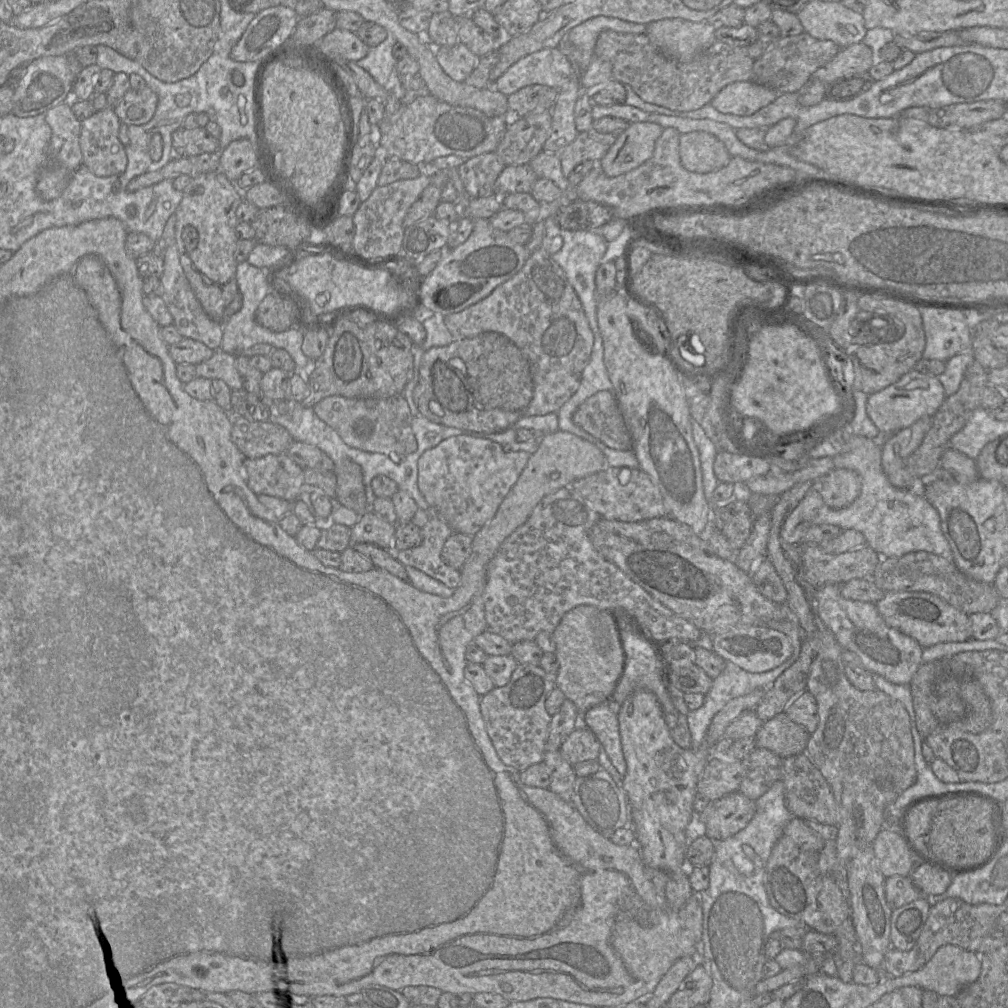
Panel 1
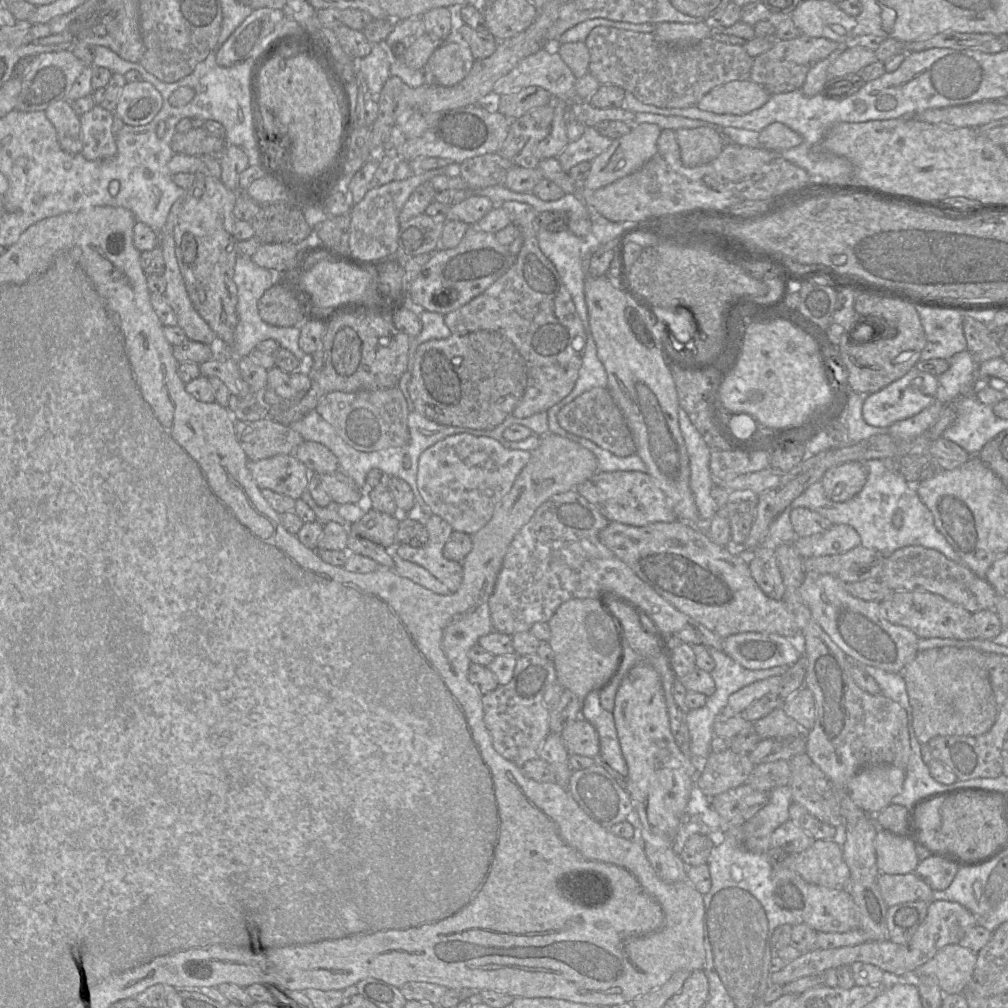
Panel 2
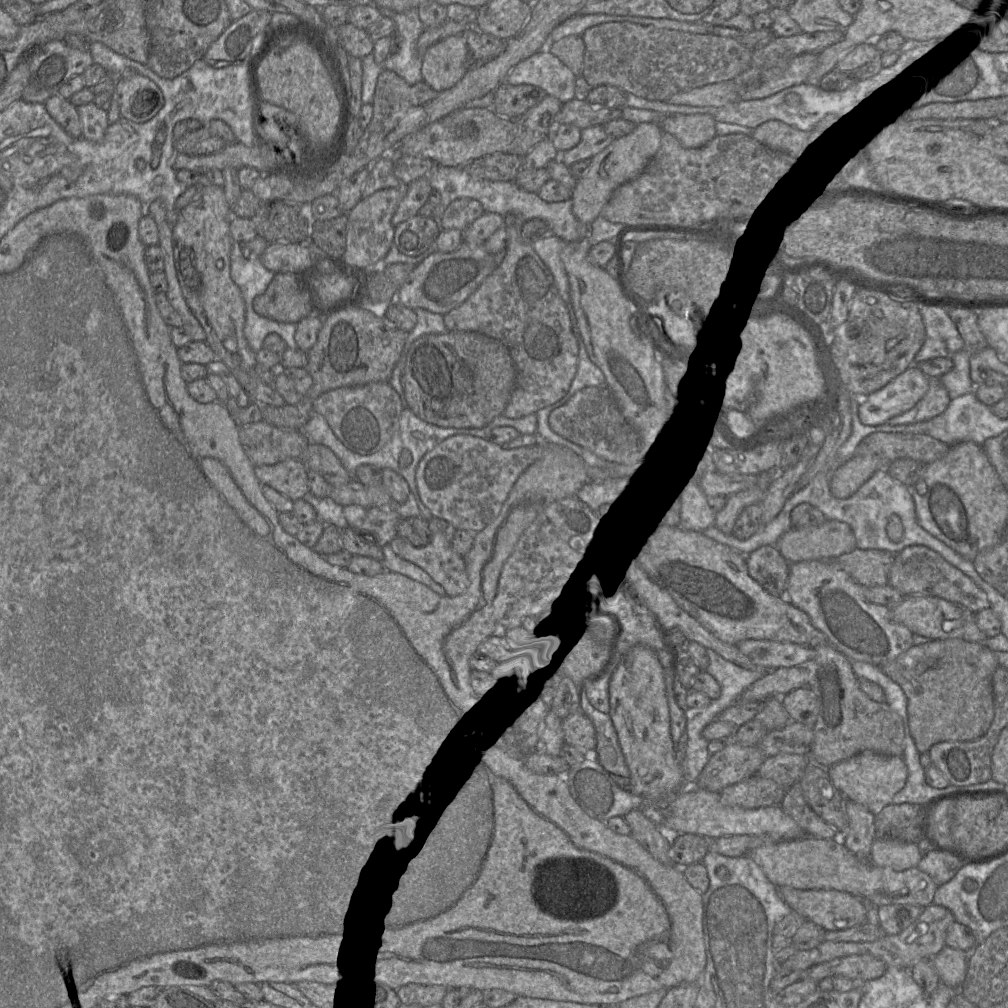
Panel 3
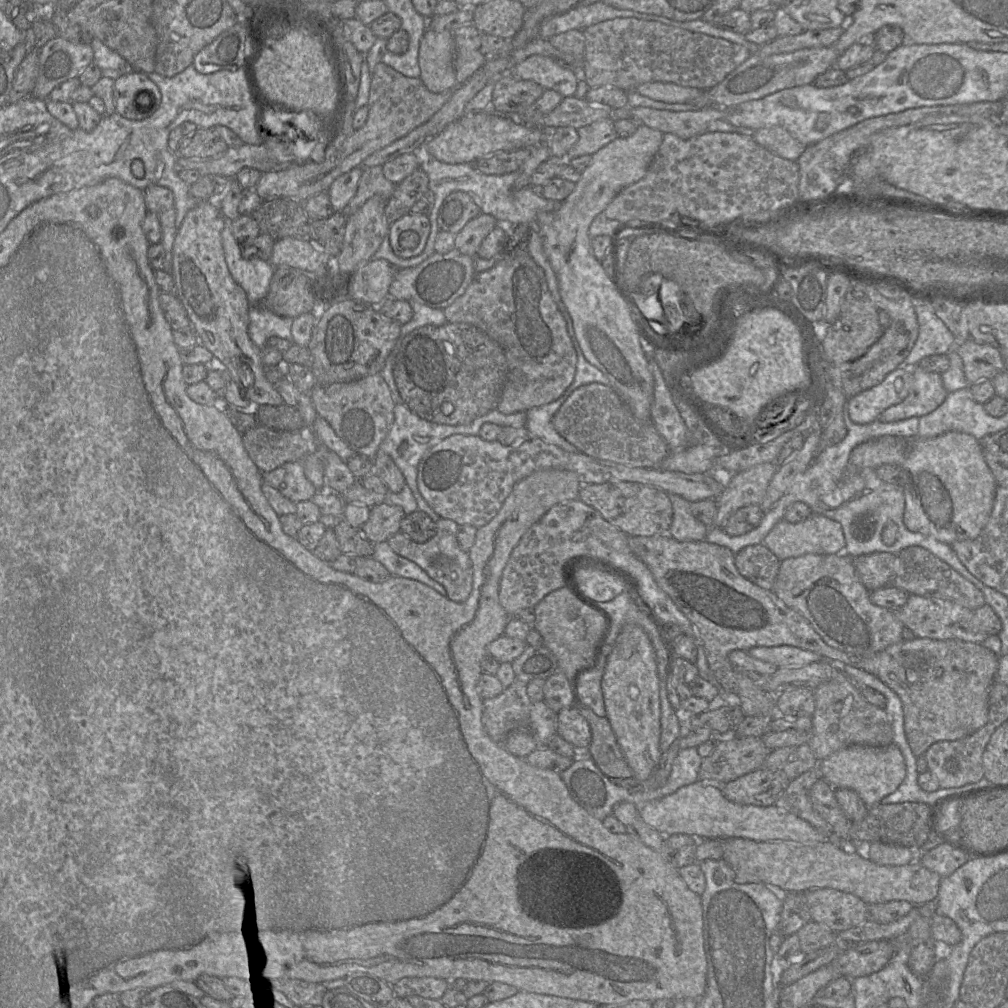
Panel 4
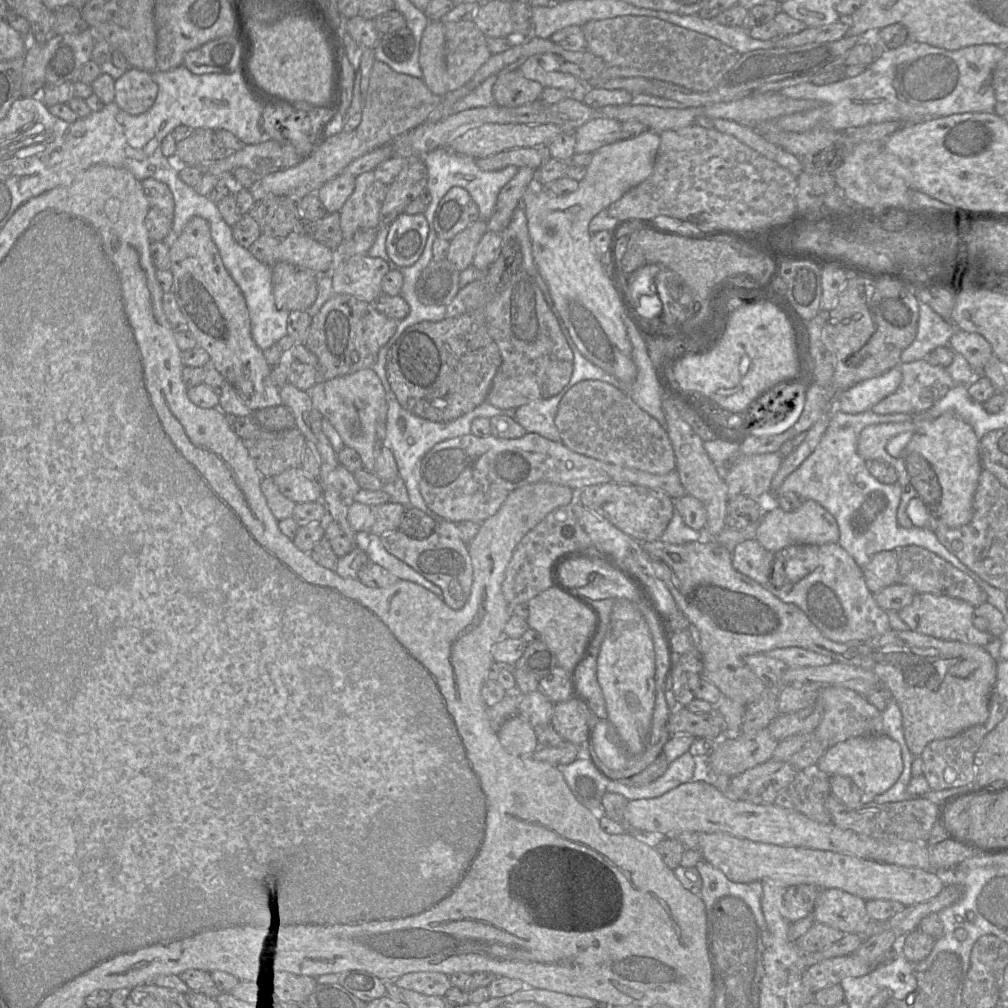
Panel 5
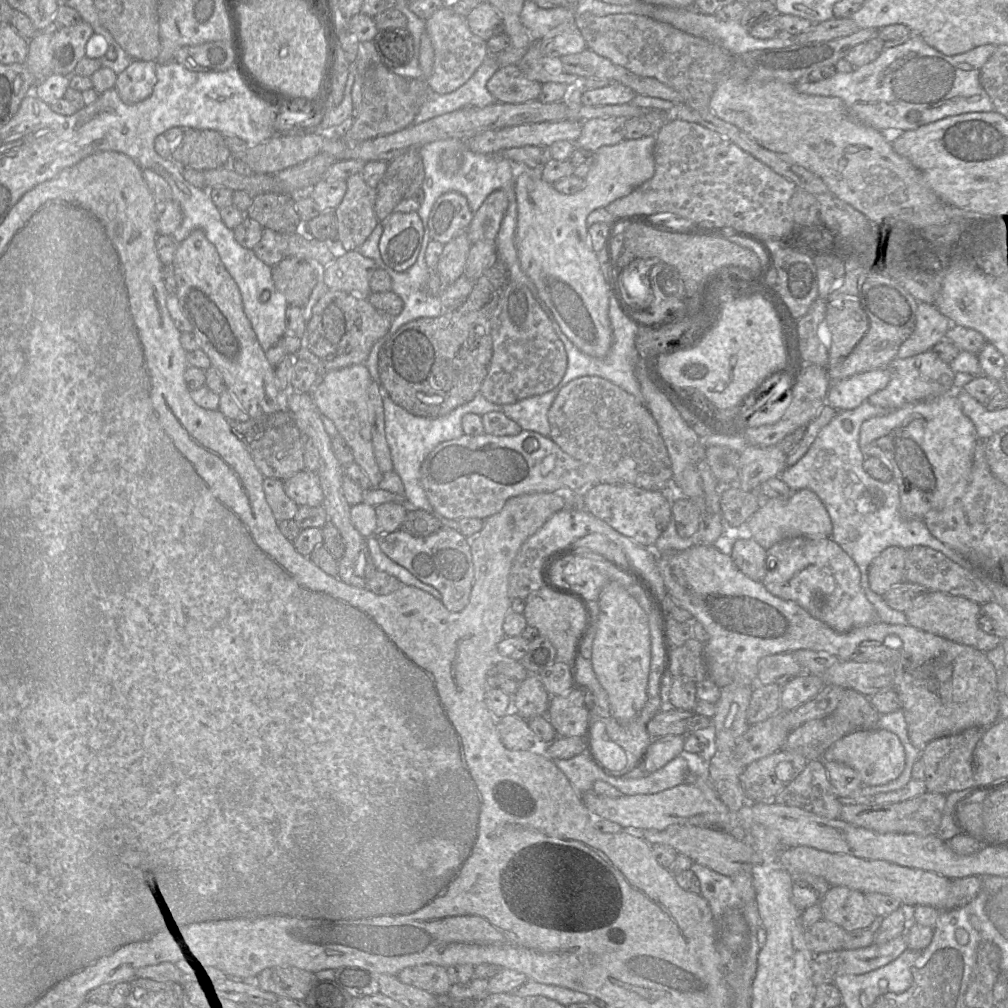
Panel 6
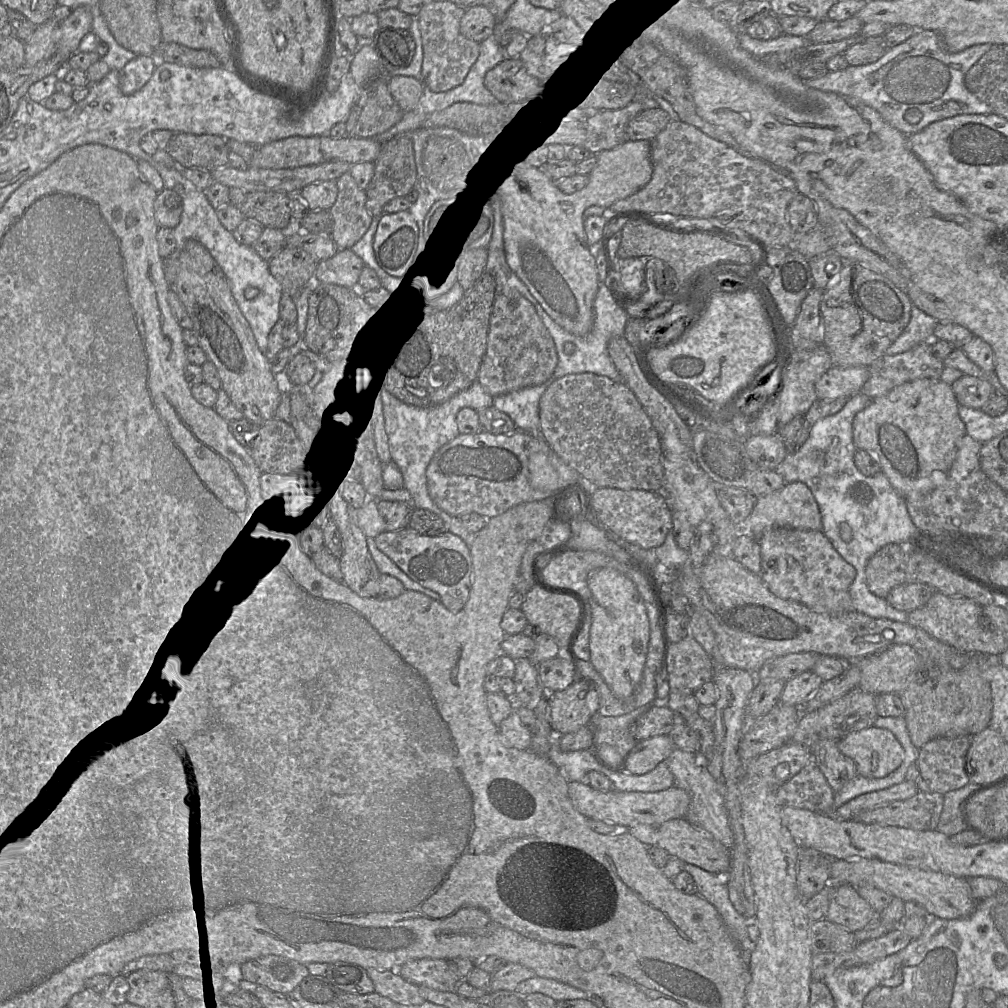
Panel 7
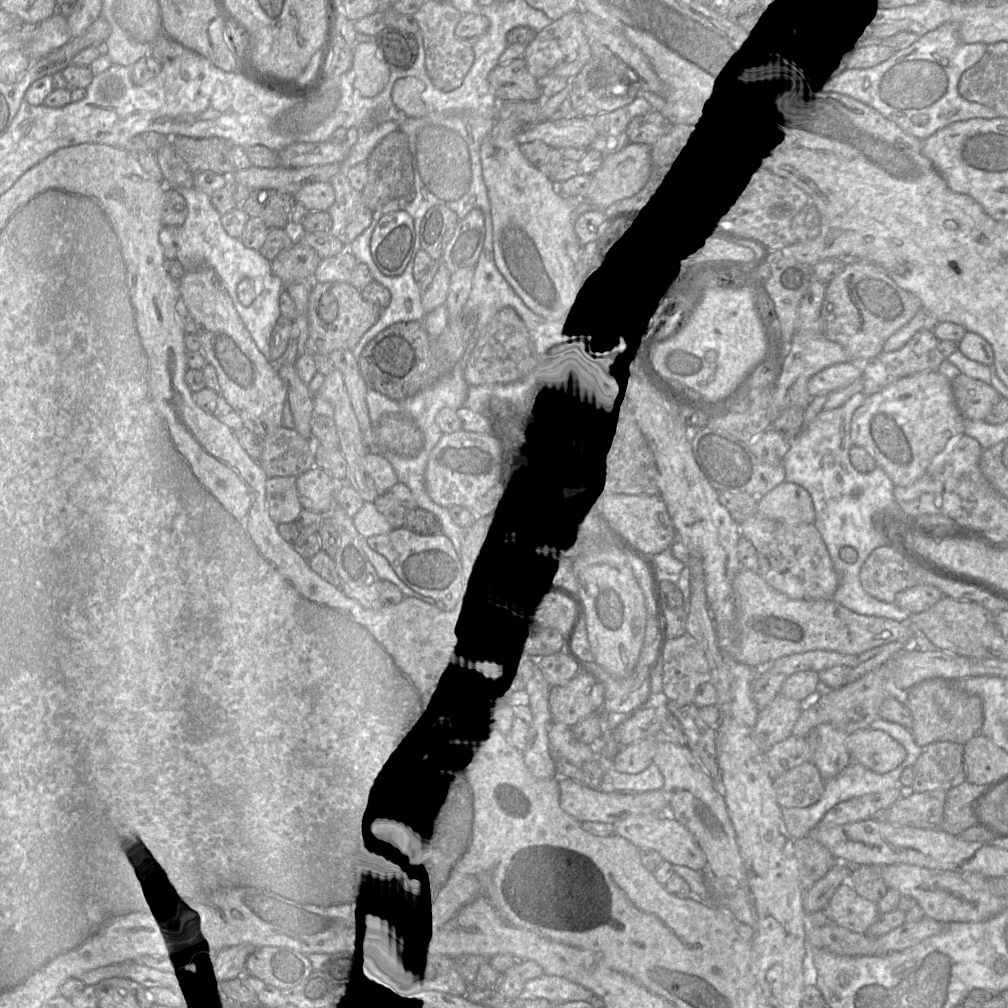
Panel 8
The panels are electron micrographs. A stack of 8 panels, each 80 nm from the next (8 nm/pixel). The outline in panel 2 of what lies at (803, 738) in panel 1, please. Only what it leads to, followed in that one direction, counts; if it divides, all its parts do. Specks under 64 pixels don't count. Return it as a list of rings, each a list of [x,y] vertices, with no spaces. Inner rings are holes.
[[[777,708],[767,716],[753,722],[753,728],[761,740],[767,738],[784,739],[797,737],[806,733],[782,708]]]

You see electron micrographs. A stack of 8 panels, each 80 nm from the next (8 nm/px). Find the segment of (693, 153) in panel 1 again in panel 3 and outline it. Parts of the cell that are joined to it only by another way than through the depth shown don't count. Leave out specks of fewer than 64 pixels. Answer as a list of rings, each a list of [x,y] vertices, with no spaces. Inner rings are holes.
[[[672,114],[659,123],[663,133],[673,135],[685,148],[700,148],[716,134],[716,120],[706,114]]]

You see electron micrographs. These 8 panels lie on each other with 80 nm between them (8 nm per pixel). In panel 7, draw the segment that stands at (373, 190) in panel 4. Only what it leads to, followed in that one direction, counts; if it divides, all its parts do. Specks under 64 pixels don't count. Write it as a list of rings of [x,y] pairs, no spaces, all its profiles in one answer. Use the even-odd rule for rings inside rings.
[[[349,172],[336,180],[338,194],[328,210],[332,217],[330,236],[338,250],[351,249],[366,233],[373,216],[366,208],[366,191],[359,188]]]

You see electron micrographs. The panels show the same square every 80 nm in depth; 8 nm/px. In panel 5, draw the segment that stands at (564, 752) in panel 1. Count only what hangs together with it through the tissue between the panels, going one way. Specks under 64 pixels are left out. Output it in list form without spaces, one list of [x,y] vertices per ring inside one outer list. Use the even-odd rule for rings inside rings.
[[[575,694],[568,700],[555,703],[550,724],[566,741],[584,747],[588,741],[586,702]]]

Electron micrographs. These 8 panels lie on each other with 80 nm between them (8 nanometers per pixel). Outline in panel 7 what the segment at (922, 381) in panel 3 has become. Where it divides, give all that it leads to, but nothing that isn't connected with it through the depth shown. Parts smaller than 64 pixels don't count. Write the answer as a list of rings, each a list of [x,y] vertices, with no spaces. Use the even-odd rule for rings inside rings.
[[[832,366],[815,384],[818,399],[851,397],[859,393],[869,378],[866,366]]]

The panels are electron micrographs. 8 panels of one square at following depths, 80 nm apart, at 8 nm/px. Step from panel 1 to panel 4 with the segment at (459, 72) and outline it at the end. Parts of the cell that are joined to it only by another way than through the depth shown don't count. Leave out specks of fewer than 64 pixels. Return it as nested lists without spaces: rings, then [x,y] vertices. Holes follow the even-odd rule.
[[[426,29],[420,41],[418,65],[420,79],[429,91],[442,93],[458,86],[454,59],[452,31]]]

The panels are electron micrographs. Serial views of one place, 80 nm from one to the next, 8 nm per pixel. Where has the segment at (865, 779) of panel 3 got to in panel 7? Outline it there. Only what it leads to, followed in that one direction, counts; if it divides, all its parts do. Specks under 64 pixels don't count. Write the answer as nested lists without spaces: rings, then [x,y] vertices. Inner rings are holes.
[[[866,727],[837,741],[839,751],[853,760],[857,774],[866,778],[883,778],[904,761],[905,752],[897,738],[887,729]]]

